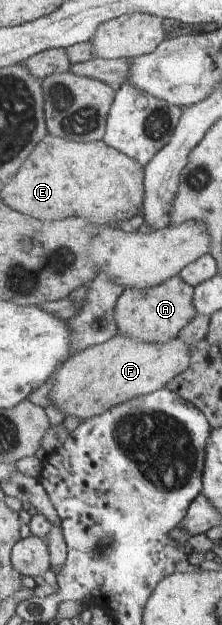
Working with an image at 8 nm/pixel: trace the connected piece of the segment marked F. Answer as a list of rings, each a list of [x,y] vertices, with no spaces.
[[[117,334],[109,341],[88,347],[86,350],[69,357],[53,377],[54,388],[49,397],[65,415],[78,417],[85,421],[90,417],[108,412],[119,404],[139,396],[167,388],[177,376],[187,371],[192,365],[192,347],[180,335],[164,344],[144,342],[133,336]]]

